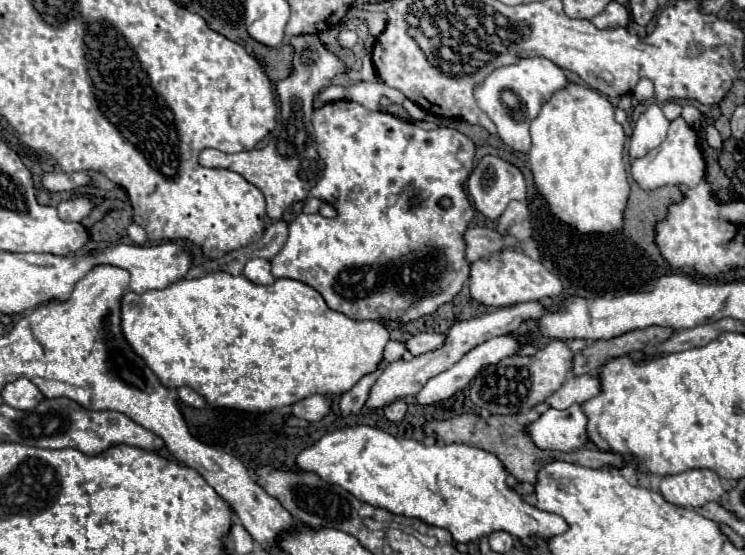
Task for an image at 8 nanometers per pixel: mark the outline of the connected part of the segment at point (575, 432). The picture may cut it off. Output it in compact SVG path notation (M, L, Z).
M572 404L566 410L548 408L536 422L526 426L526 432L544 450L570 452L588 444L586 414L582 414L580 404Z

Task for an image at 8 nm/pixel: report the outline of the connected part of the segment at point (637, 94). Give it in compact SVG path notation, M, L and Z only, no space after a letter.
M642 78L634 88L634 98L638 102L648 102L654 96L654 84L648 78Z

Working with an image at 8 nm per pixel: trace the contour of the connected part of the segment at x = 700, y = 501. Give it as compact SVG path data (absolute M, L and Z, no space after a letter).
M694 468L674 476L664 476L660 492L670 504L686 508L698 508L712 500L718 502L724 496L718 474L708 468Z

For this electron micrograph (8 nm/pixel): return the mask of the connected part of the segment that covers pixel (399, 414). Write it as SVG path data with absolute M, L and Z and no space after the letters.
M394 400L392 404L388 404L388 406L384 408L384 414L386 414L386 418L388 418L390 422L402 420L404 414L406 414L406 402L404 402L404 400Z

